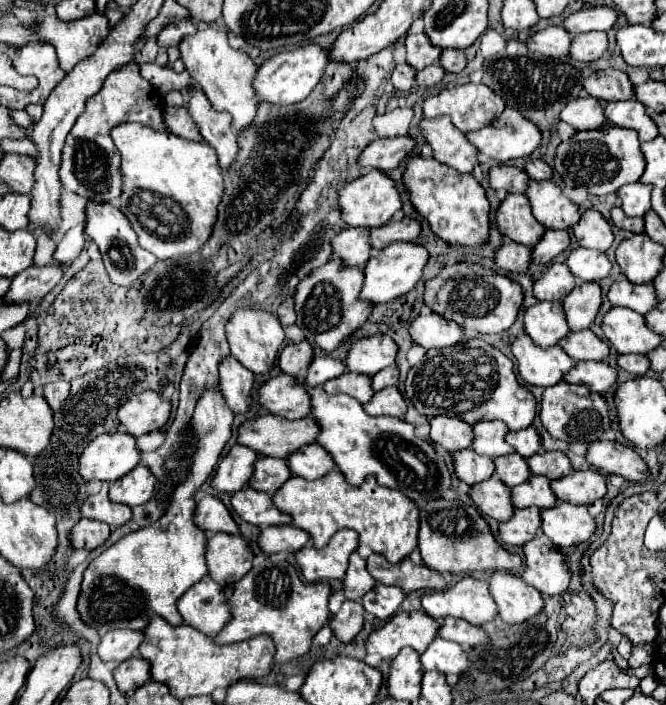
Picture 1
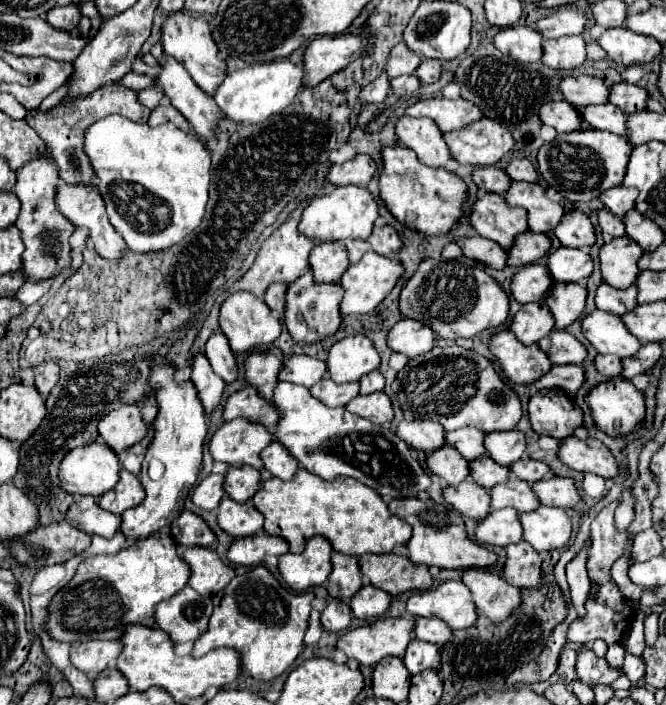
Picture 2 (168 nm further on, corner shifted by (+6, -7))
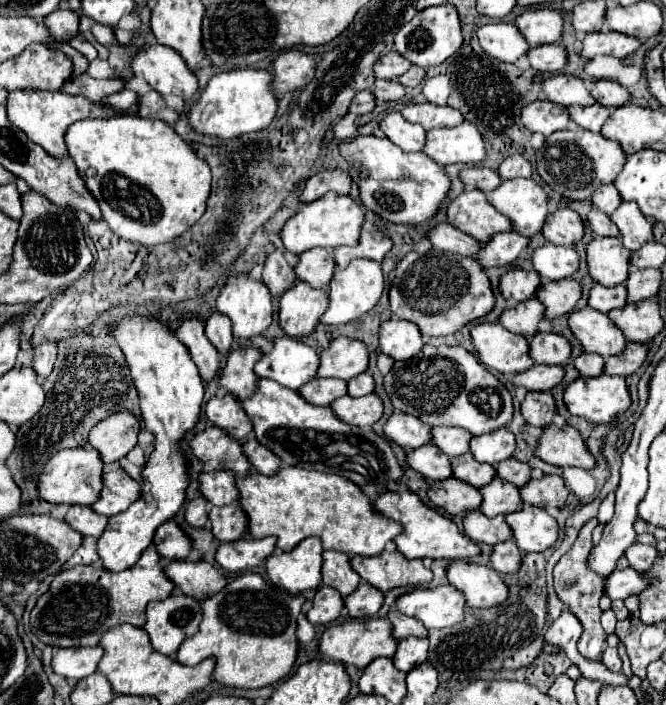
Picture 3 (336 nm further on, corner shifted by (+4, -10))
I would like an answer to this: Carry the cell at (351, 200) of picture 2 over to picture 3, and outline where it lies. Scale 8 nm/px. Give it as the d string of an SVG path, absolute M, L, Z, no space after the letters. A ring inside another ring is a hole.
M326 193L324 197L306 203L294 217L286 221L282 227L282 243L292 253L304 253L312 247L326 247L334 249L340 245L354 245L360 239L360 229L364 223L364 209L360 203L356 203L350 195L338 195L338 193Z

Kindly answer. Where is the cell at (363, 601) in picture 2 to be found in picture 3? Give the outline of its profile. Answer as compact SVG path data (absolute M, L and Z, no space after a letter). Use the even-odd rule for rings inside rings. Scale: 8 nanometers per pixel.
M362 581L360 587L344 599L344 603L350 617L366 619L366 617L374 617L380 611L384 603L384 593L378 591L376 587L370 587L370 583Z

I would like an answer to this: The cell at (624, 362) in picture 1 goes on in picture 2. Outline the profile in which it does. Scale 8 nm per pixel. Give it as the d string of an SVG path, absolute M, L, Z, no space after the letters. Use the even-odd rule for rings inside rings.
M598 354L594 358L596 370L606 378L618 378L620 376L620 364L622 364L622 360L618 356L602 356L602 354Z

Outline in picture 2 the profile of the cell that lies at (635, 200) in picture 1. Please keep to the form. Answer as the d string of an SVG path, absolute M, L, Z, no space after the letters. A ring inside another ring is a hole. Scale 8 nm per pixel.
M616 186L616 188L608 188L600 194L600 200L604 202L604 206L616 214L618 218L624 216L624 212L634 208L634 200L636 200L636 190L634 188L626 188L626 186Z

